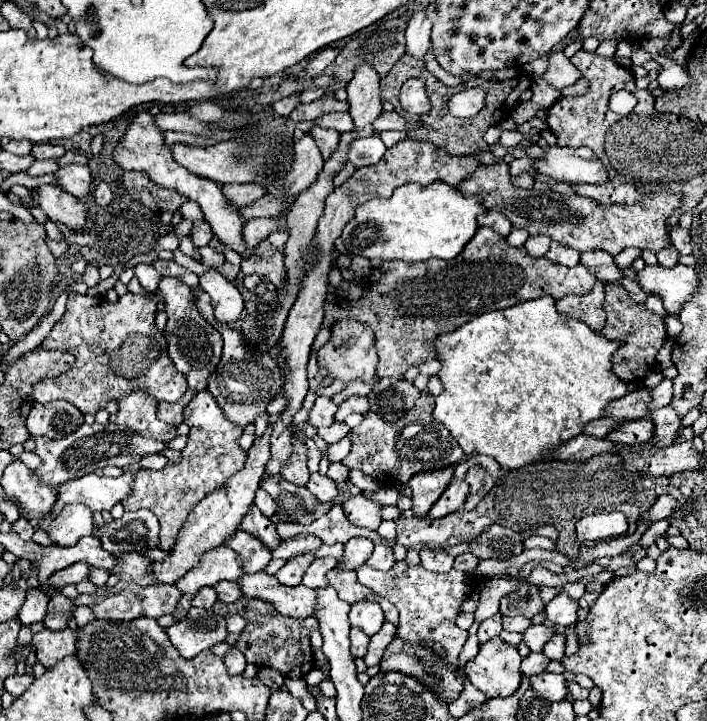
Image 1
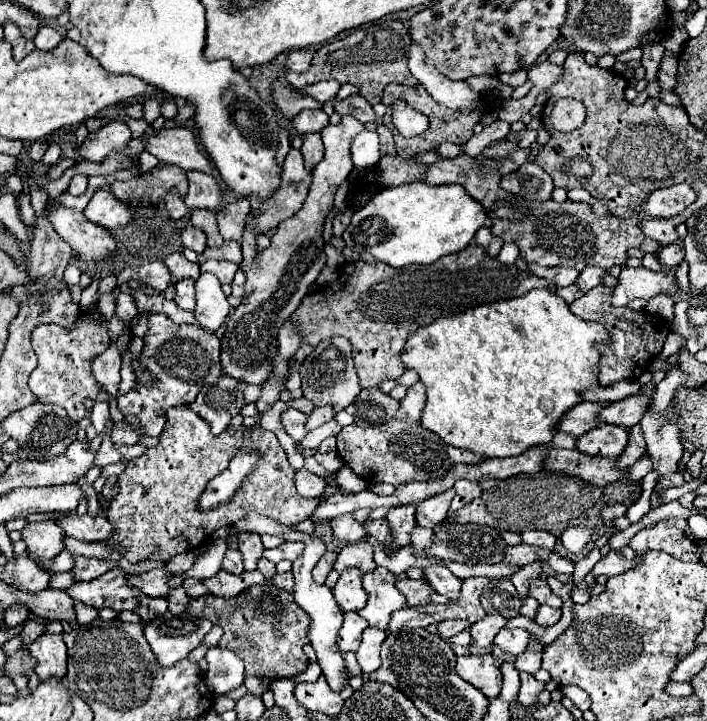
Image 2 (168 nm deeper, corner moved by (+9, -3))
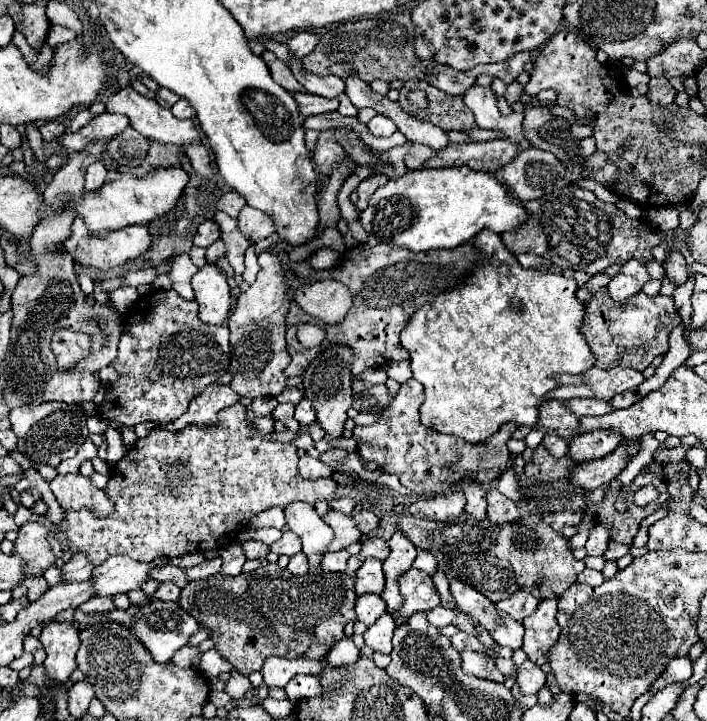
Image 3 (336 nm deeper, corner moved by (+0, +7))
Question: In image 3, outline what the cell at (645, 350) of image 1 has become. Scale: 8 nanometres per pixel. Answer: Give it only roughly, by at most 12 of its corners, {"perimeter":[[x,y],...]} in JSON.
{"perimeter":[[603,288],[581,334],[595,366],[643,372],[667,354],[673,298]]}

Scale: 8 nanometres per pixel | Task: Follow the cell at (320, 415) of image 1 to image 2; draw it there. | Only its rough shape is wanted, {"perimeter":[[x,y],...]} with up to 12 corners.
{"perimeter":[[286,410],[282,424],[296,442],[304,440],[306,416],[304,412]]}

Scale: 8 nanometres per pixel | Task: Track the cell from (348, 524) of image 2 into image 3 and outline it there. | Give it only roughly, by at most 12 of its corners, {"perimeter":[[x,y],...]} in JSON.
{"perimeter":[[329,510],[323,520],[335,538],[325,552],[341,550],[359,542],[361,532],[353,518]]}

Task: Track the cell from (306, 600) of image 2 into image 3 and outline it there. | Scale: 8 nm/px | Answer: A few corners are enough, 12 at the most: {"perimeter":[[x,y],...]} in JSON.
{"perimeter":[[307,502],[285,508],[289,530],[303,540],[311,572],[333,530]]}

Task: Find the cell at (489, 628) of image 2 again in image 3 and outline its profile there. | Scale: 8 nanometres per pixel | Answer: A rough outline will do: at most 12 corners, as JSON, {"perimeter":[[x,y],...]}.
{"perimeter":[[525,590],[497,602],[499,612],[507,612],[517,622],[533,614],[537,598]]}

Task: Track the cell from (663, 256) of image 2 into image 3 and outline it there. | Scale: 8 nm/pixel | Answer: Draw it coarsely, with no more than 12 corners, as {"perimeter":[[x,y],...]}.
{"perimeter":[[671,250],[663,262],[665,276],[677,286],[685,284],[689,270],[679,250]]}

